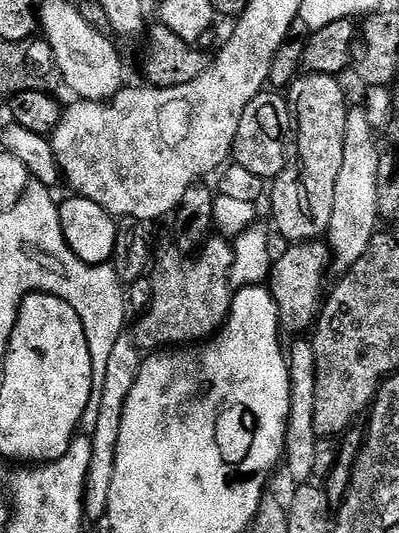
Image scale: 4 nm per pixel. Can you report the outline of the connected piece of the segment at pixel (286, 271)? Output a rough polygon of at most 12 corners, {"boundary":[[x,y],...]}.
{"boundary":[[309,239],[277,254],[268,288],[285,332],[320,312],[328,249]]}

